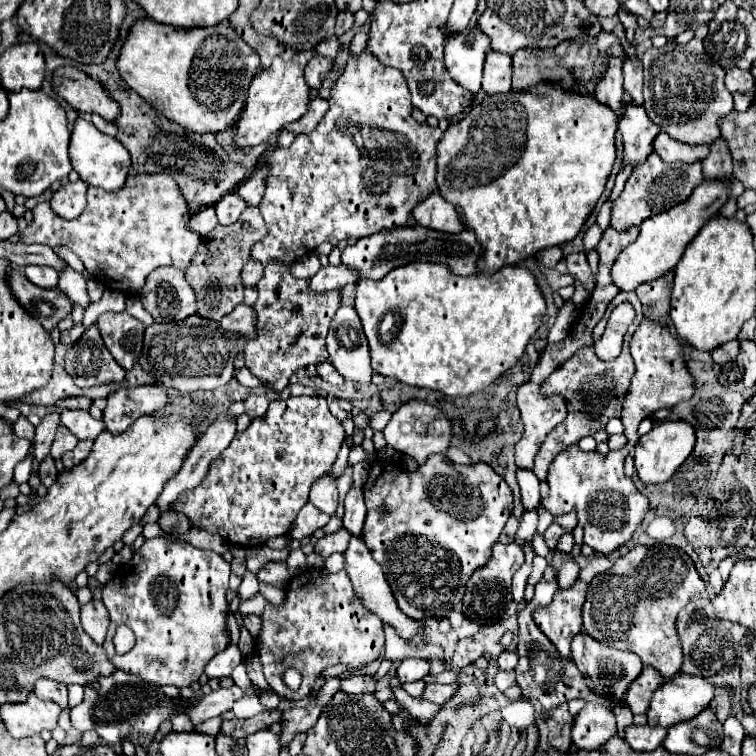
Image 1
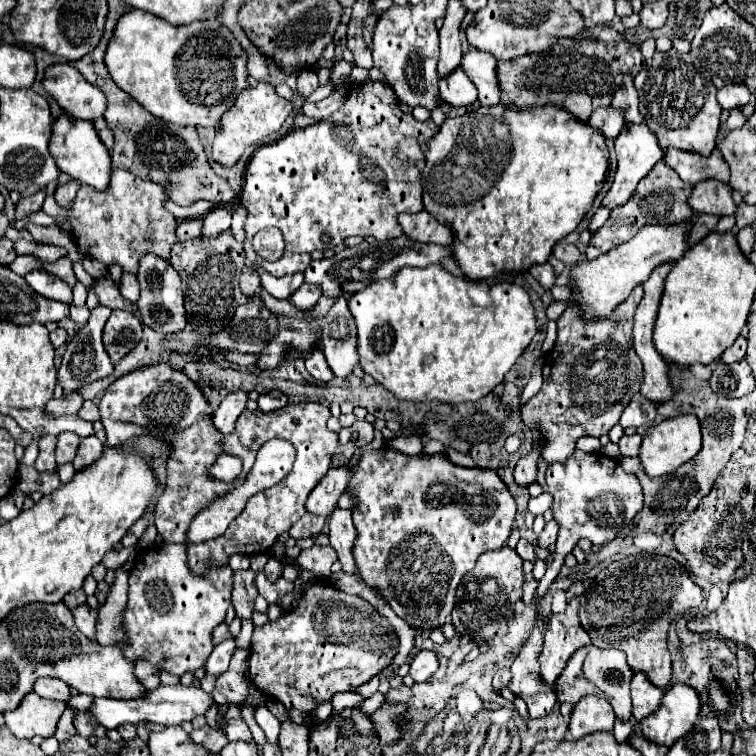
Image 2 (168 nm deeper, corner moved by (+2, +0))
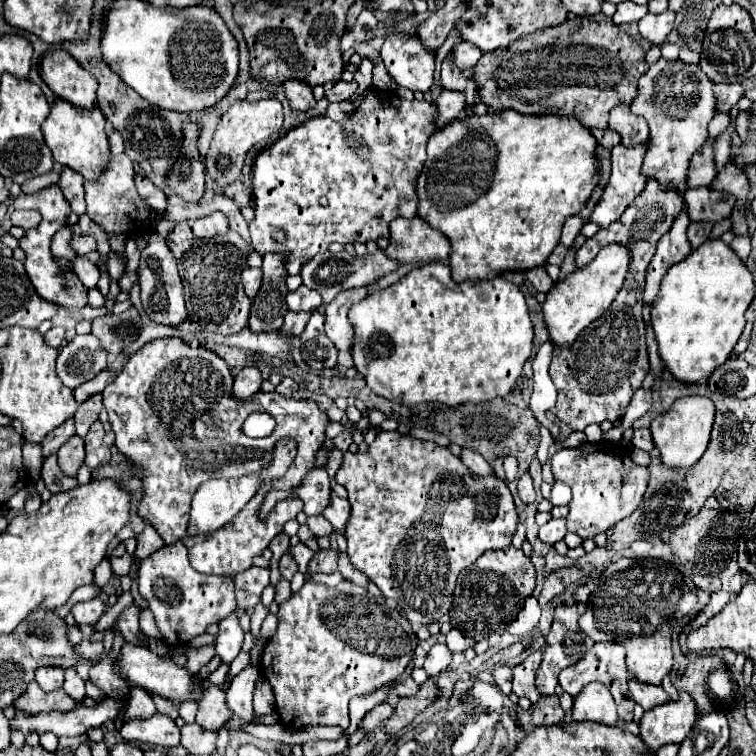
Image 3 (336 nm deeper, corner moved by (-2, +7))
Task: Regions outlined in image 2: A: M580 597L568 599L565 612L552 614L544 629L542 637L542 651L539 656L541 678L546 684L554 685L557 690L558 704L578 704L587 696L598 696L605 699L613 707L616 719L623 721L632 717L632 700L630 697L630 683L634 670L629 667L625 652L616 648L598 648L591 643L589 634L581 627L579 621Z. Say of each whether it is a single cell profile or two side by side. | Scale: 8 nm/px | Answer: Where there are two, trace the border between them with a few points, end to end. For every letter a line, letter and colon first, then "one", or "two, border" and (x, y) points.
A: two, border (591, 644), (579, 647), (568, 658), (563, 669), (554, 680), (554, 684)

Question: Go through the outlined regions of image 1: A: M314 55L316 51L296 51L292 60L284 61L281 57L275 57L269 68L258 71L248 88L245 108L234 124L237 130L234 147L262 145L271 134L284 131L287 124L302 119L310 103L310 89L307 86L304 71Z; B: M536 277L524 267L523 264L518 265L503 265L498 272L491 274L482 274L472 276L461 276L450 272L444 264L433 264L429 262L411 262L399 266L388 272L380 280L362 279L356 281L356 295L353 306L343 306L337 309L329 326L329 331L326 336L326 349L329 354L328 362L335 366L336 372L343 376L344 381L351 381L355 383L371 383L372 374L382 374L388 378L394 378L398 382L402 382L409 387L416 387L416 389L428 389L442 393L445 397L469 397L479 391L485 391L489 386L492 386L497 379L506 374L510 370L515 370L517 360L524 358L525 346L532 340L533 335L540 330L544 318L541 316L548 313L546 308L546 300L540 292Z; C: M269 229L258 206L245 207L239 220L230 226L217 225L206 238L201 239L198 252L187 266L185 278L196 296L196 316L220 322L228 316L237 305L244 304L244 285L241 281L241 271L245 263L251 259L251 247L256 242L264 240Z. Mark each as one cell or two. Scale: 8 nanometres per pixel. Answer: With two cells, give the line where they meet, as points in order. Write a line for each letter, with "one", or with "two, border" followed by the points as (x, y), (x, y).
A: one
B: two, border (354, 307), (368, 344), (370, 366), (374, 372)
C: one

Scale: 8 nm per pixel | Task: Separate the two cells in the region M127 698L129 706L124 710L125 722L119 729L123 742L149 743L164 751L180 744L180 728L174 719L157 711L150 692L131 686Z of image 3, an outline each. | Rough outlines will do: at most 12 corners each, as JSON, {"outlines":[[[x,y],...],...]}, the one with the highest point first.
{"outlines":[[[131,686],[125,721],[158,712],[152,694]],[[162,713],[131,718],[119,729],[126,743],[164,751],[180,744],[180,728]]]}

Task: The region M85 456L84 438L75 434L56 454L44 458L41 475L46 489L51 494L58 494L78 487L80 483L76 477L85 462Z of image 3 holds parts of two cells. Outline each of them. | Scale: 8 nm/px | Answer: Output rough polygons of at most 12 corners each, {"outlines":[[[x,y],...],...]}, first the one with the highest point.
{"outlines":[[[77,434],[58,449],[63,475],[76,478],[85,462],[84,438]],[[58,455],[44,458],[42,479],[51,494],[71,491],[77,478],[63,475]]]}

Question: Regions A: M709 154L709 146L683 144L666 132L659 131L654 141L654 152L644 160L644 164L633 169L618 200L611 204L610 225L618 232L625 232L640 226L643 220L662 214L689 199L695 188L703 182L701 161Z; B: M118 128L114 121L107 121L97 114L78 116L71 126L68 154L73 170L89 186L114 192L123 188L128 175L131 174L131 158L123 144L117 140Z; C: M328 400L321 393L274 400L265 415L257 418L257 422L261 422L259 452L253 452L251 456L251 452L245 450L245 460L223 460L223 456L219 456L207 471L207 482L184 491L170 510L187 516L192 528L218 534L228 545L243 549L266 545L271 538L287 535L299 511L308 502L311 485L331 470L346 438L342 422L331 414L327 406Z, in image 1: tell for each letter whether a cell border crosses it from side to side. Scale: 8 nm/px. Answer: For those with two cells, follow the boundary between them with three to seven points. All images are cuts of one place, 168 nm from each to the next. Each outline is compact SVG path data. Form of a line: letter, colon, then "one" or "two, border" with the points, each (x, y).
A: two, border (654, 150), (664, 161), (669, 163), (682, 162), (690, 164), (694, 161), (700, 162)
B: two, border (88, 116), (90, 121), (102, 133), (115, 137)
C: one

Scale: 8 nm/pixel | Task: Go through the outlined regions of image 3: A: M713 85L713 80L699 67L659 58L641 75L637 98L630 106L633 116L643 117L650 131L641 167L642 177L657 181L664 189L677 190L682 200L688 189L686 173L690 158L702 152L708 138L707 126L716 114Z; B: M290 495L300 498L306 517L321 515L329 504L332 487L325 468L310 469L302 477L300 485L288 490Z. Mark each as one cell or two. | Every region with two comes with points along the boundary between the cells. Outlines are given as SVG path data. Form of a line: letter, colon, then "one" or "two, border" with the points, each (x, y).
A: one
B: one

